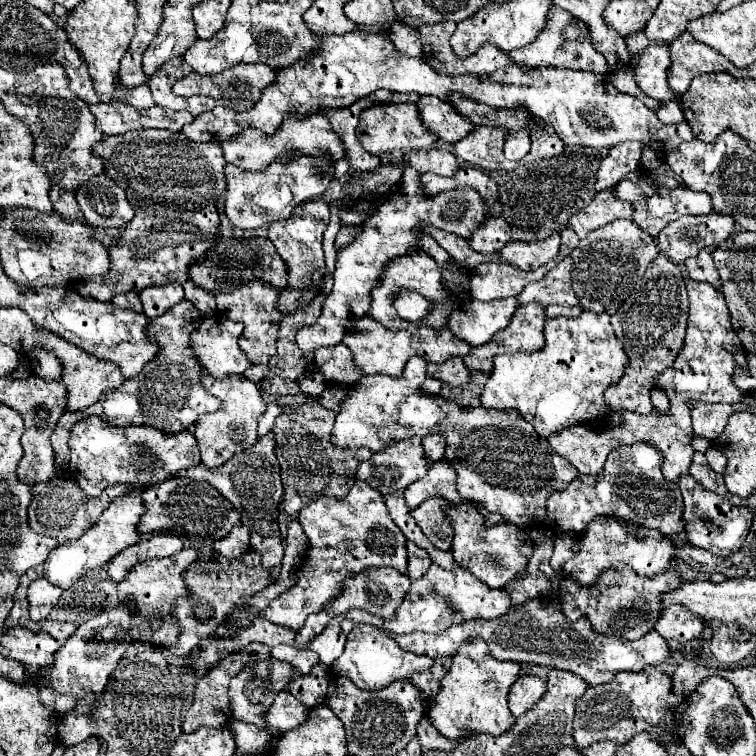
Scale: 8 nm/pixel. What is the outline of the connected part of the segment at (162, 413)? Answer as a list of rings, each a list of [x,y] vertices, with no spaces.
[[[182,300],[180,304],[172,306],[168,312],[152,320],[148,326],[148,334],[158,342],[160,354],[152,362],[148,362],[138,376],[126,380],[124,384],[120,384],[120,388],[114,388],[112,392],[104,392],[104,396],[100,396],[100,400],[94,406],[80,412],[68,410],[62,414],[52,434],[52,446],[62,466],[68,464],[68,454],[70,454],[68,438],[72,426],[88,416],[100,416],[104,422],[112,426],[134,424],[134,426],[150,426],[168,434],[176,434],[196,424],[200,414],[214,412],[220,408],[220,402],[212,398],[200,384],[202,366],[196,360],[196,354],[188,346],[188,336],[200,326],[200,320],[202,320],[200,312],[188,300]]]

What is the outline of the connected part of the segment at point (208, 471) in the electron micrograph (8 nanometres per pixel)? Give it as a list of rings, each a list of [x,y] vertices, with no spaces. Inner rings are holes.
[[[270,432],[268,438],[262,440],[258,438],[258,442],[252,448],[238,452],[220,468],[204,468],[204,464],[198,464],[196,468],[186,468],[184,472],[176,472],[176,476],[180,478],[188,476],[192,480],[210,482],[218,492],[222,492],[224,498],[228,498],[232,506],[242,514],[244,526],[250,528],[250,544],[254,552],[262,554],[262,566],[266,570],[274,570],[282,564],[284,556],[278,530],[278,504],[282,498],[282,482],[280,482],[280,464],[274,454],[274,434]],[[262,440],[270,440],[268,446],[260,446]]]

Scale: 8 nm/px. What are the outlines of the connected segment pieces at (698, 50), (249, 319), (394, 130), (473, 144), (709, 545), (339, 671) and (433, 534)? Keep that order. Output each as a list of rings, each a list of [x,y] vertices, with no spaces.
[[[688,32],[676,38],[670,50],[672,50],[672,68],[668,70],[668,82],[670,88],[678,94],[684,94],[692,78],[696,78],[698,74],[732,72],[732,76],[738,78],[738,68],[730,64],[730,60],[726,60],[722,54],[708,48],[706,44],[692,40]]]
[[[252,280],[252,284],[240,284],[240,288],[226,288],[214,294],[220,316],[228,320],[236,320],[247,326],[239,338],[240,348],[246,352],[248,360],[254,364],[268,364],[268,360],[276,354],[278,328],[284,314],[278,312],[278,292],[272,284],[264,284],[264,280]]]
[[[378,104],[374,108],[366,108],[360,114],[360,124],[356,128],[356,136],[366,152],[374,156],[390,154],[390,152],[412,152],[412,150],[428,150],[438,142],[438,136],[432,134],[420,120],[416,104]]]
[[[476,126],[464,140],[452,146],[454,154],[462,160],[484,168],[484,170],[502,170],[506,166],[504,158],[504,142],[508,136],[508,128],[496,126]]]
[[[690,474],[680,476],[678,486],[684,496],[684,520],[686,520],[686,536],[690,544],[704,548],[712,554],[738,552],[752,526],[754,520],[752,510],[748,510],[746,506],[734,506],[726,496],[718,496],[712,490],[702,488]]]
[[[356,624],[348,634],[342,656],[330,666],[330,672],[334,676],[350,678],[358,688],[380,690],[400,678],[410,678],[412,672],[424,672],[432,664],[434,664],[432,658],[400,648],[400,644],[396,644],[396,640],[390,636],[390,632],[380,630],[372,624]]]
[[[428,498],[420,504],[412,516],[420,524],[422,532],[432,540],[432,544],[440,550],[450,550],[452,546],[452,524],[444,512],[444,500]]]

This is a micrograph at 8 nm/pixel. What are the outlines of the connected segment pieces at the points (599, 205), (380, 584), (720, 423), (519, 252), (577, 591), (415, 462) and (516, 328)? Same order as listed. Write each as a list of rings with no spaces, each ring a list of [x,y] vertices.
[[[612,190],[598,192],[590,206],[574,214],[568,222],[568,228],[572,228],[580,238],[586,238],[592,230],[602,228],[616,218],[628,218],[632,214],[632,206],[624,200],[616,200]]]
[[[384,566],[384,568],[366,568],[366,570],[358,572],[358,574],[352,576],[352,578],[346,578],[344,584],[342,584],[340,596],[332,598],[332,600],[326,604],[326,608],[322,608],[318,614],[308,616],[304,628],[302,628],[302,630],[298,632],[298,636],[296,636],[296,648],[304,648],[304,646],[312,640],[312,636],[320,634],[320,632],[326,628],[326,624],[328,624],[328,620],[330,620],[332,616],[346,614],[346,612],[352,610],[352,608],[366,610],[366,612],[370,612],[370,614],[374,614],[374,616],[378,616],[378,618],[382,618],[382,620],[392,620],[394,614],[396,614],[396,608],[400,606],[400,602],[404,600],[406,592],[408,592],[408,588],[410,588],[410,578],[404,576],[404,574],[400,574],[400,572],[394,570],[394,568],[386,568],[386,566]]]
[[[692,402],[688,404],[692,412],[692,428],[696,436],[702,436],[710,442],[714,442],[726,428],[728,416],[734,412],[747,411],[744,404],[704,404],[704,402]]]
[[[552,234],[550,238],[544,240],[530,240],[530,242],[510,240],[500,252],[494,254],[494,258],[504,258],[508,264],[514,264],[522,270],[534,270],[556,258],[558,250],[560,250],[560,234]]]
[[[628,566],[612,568],[612,570],[604,570],[596,578],[596,584],[592,586],[580,586],[576,580],[568,580],[568,578],[562,580],[560,582],[561,608],[564,615],[572,622],[583,615],[588,616],[592,626],[600,634],[638,640],[654,628],[656,616],[660,616],[660,612],[664,610],[660,604],[660,596],[664,592],[674,592],[676,588],[680,588],[680,584],[682,580],[676,570],[646,578],[632,572],[632,568]]]
[[[408,438],[408,440],[400,440],[400,444],[390,444],[388,448],[374,452],[368,462],[360,462],[360,466],[356,470],[356,478],[368,482],[368,486],[378,490],[382,496],[388,496],[388,494],[404,492],[404,488],[408,484],[426,476],[428,466],[430,466],[430,462],[424,456],[422,438]]]
[[[526,304],[520,306],[508,328],[500,330],[488,344],[482,344],[480,348],[472,348],[472,352],[464,358],[464,364],[472,370],[480,370],[484,374],[492,374],[494,364],[492,362],[478,362],[492,360],[498,354],[510,354],[510,352],[536,352],[544,348],[544,324],[546,324],[546,308],[542,304]]]

